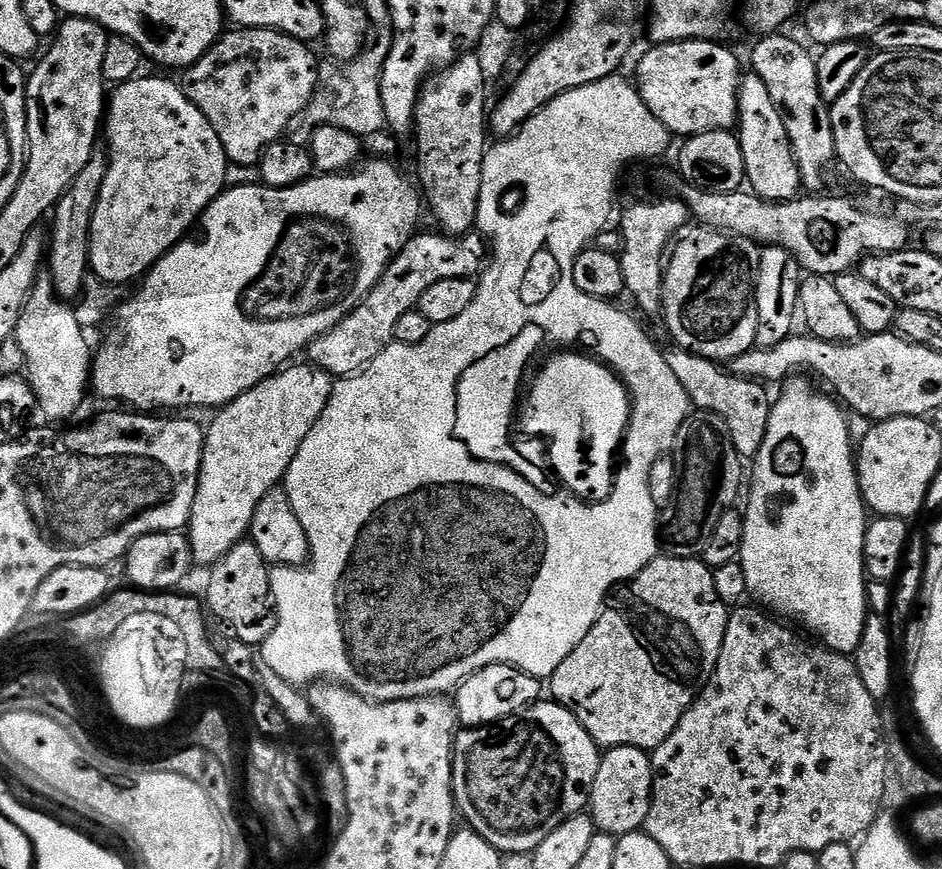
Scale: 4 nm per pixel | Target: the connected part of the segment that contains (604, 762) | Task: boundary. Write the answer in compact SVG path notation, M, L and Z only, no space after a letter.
M634 746L609 748L601 755L590 797L592 823L617 838L643 829L652 809L652 757Z

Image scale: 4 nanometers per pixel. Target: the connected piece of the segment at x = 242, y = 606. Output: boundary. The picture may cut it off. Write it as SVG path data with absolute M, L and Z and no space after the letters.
M245 538L228 551L217 564L211 565L208 576L206 612L228 631L231 639L249 646L259 646L276 625L276 609L272 603L270 566L258 554L258 546Z

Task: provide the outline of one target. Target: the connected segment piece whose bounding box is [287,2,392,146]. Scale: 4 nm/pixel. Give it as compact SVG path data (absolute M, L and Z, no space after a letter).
M382 2L367 5L366 11L371 24L368 43L357 60L319 65L320 81L316 83L312 101L304 111L296 115L288 127L287 135L294 146L311 145L314 130L322 126L338 126L338 130L350 130L350 134L361 138L385 131L380 79L392 38L392 19L388 14L388 7Z

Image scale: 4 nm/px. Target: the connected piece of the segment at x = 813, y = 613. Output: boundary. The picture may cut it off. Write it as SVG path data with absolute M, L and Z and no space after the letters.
M796 374L783 381L781 388L784 389L780 392L780 401L777 399L772 404L772 413L769 414L769 424L766 426L766 436L755 456L754 463L752 464L754 466L750 468L752 489L748 492L748 505L743 505L742 508L744 514L744 541L742 542L742 550L740 551L738 563L746 574L746 586L749 593L753 597L756 595L761 600L759 603L769 613L775 614L785 621L793 620L793 622L788 621L793 625L801 624L809 632L809 634L807 633L809 637L815 638L823 647L830 649L831 652L854 654L858 650L858 642L862 640L864 622L870 615L866 573L864 571L864 539L866 538L866 530L870 523L870 516L866 511L864 498L860 494L860 481L856 479L854 440L852 444L852 436L848 433L848 420L844 417L845 409L831 395L828 395L829 397L816 396L816 388L808 380L811 379Z

